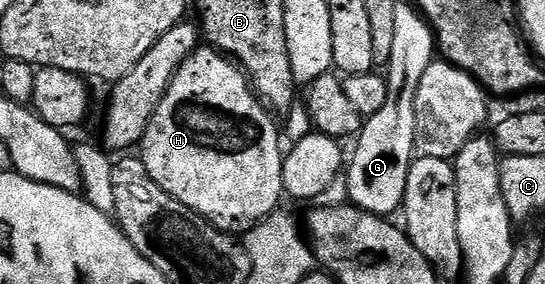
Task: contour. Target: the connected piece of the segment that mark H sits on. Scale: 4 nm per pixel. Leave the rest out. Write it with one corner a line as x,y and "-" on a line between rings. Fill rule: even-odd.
200,45
197,46
190,57
186,57
186,61
182,61
182,65
174,73
158,109
150,121
147,136
141,139
138,144
138,157
146,165
146,173
150,173
152,180
166,193
170,193
170,197
174,197
182,205
186,205
191,211
198,213
209,223
213,223
218,230
224,231
228,235
240,237
256,227
260,220
277,210
281,206
280,199
285,198
284,182
282,181
284,155
282,154
282,147
280,151
280,131
276,128
275,122
277,123
277,120
272,112
260,102
259,95
253,91
252,84
243,70
227,55
217,51
215,47

